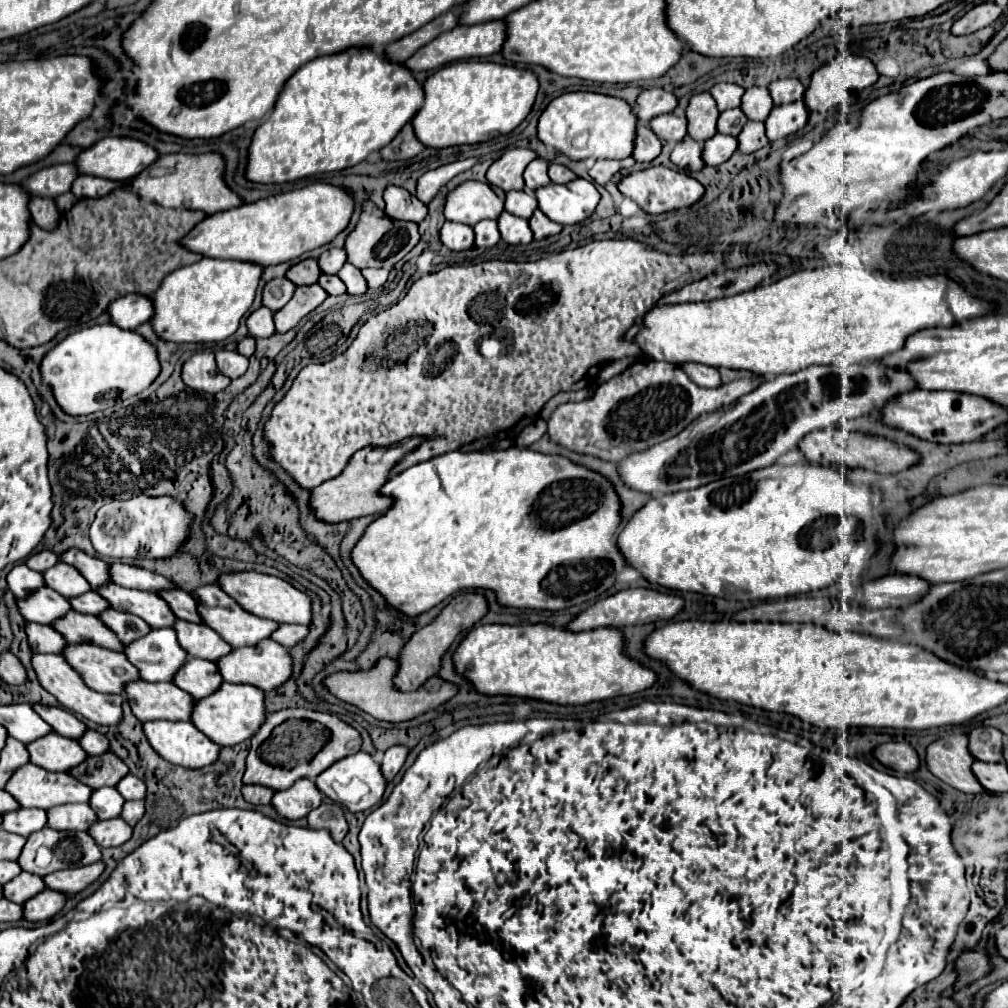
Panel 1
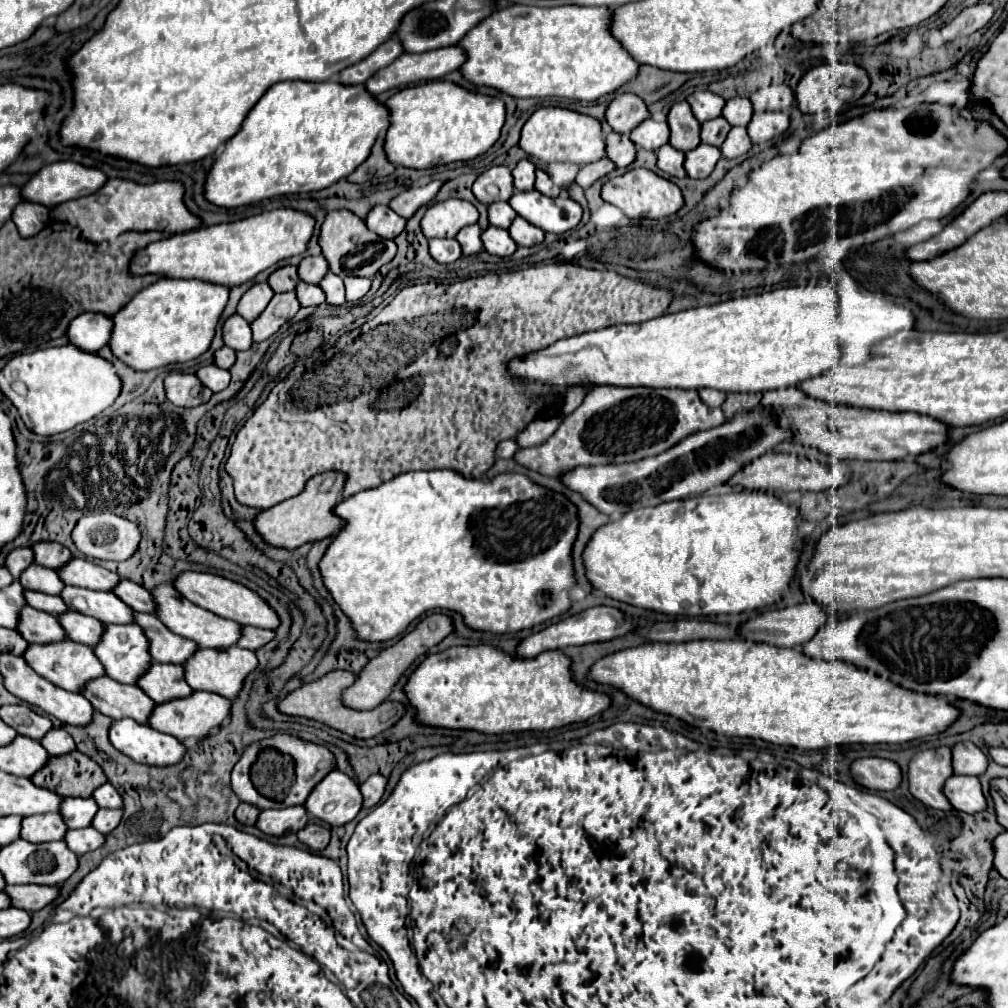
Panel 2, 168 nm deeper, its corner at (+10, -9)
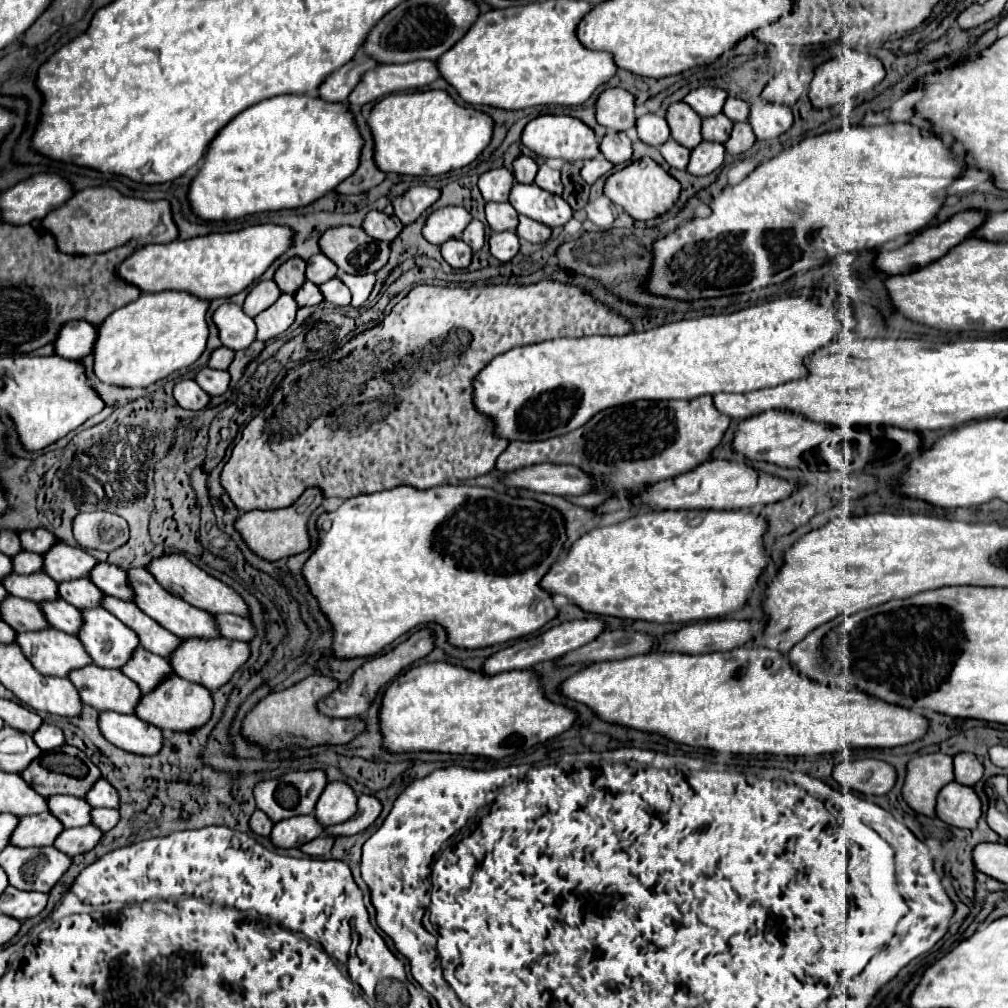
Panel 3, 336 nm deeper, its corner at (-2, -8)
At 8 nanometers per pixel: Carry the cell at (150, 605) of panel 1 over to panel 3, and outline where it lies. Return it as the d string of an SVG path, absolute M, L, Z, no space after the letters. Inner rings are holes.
M70 580L60 584L60 598L80 610L102 606L104 596L106 594L92 580Z

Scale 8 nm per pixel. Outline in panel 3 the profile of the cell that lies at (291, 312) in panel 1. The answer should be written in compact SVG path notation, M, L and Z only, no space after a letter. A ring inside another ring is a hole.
M282 294L280 300L274 306L270 306L268 310L264 310L262 314L258 314L254 318L254 322L258 326L258 336L256 338L266 342L266 340L286 332L292 326L294 318L296 318L296 312L298 312L298 304L296 304L294 296L292 294Z

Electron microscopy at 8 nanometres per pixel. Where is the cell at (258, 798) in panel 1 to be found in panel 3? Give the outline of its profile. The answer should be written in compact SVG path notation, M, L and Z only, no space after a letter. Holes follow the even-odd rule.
M254 810L252 818L250 818L250 830L254 834L260 834L260 836L270 836L270 830L272 830L272 820L268 820L268 816L262 812L262 810Z

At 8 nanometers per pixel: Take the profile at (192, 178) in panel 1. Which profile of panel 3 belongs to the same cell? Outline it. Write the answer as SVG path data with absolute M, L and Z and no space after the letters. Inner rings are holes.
M94 186L76 192L64 206L52 210L42 220L42 226L56 236L58 248L68 254L98 254L114 246L124 246L132 238L136 238L140 244L164 244L178 240L180 232L172 220L172 206L168 200L154 202L122 196L112 186Z

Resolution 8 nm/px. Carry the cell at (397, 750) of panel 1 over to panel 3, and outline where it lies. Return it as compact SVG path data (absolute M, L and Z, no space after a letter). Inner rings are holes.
M362 794L358 798L356 816L352 816L352 820L348 820L344 824L336 824L336 826L326 828L326 834L336 838L336 836L352 836L356 832L362 832L380 816L380 812L382 812L382 802L376 796Z

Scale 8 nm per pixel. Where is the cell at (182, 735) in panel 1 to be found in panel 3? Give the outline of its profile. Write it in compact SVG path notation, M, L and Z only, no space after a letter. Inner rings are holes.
M100 712L100 730L108 742L130 754L154 756L164 746L162 730L140 720L136 714Z

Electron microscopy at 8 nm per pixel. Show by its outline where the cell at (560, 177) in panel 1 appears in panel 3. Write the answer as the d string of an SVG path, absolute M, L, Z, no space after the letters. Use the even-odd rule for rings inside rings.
M542 164L540 166L540 170L538 170L538 176L536 176L536 180L534 180L542 190L546 190L546 192L550 192L550 194L562 194L564 192L564 186L562 186L562 182L560 182L560 172L558 170L554 170L554 168L550 168L550 166L546 166L546 164Z

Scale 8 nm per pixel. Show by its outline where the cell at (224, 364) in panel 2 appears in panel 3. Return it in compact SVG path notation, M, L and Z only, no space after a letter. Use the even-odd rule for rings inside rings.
M220 346L218 350L212 352L208 366L210 366L210 368L216 368L216 370L228 370L228 366L230 366L232 360L234 360L234 354L236 354L234 350L228 350L226 346Z

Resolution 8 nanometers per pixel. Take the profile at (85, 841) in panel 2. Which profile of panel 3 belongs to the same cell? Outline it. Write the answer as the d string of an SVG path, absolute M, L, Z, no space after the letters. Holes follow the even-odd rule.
M88 824L88 826L80 826L80 828L62 830L60 836L56 838L54 846L60 848L68 856L78 856L78 854L90 852L98 844L100 836L102 836L100 828L96 828L94 824Z

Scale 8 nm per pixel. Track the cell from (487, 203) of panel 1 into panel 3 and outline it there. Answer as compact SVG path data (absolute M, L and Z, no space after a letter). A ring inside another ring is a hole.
M462 206L438 208L428 216L422 234L428 242L440 246L444 244L444 240L460 238L464 228L470 224L470 220L472 220L472 214Z

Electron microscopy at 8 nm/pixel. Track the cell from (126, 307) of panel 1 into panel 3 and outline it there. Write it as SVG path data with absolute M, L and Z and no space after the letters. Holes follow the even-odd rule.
M72 320L70 324L64 324L60 336L54 342L56 354L70 360L80 360L94 352L96 340L98 340L96 326L88 324L86 320Z

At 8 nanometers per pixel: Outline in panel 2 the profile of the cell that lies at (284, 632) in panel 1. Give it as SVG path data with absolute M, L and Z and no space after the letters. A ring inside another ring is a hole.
M246 625L246 627L242 627L242 637L240 637L240 641L238 641L238 647L256 651L258 647L266 645L272 637L274 637L274 631L258 629L258 627L250 627L250 625Z

